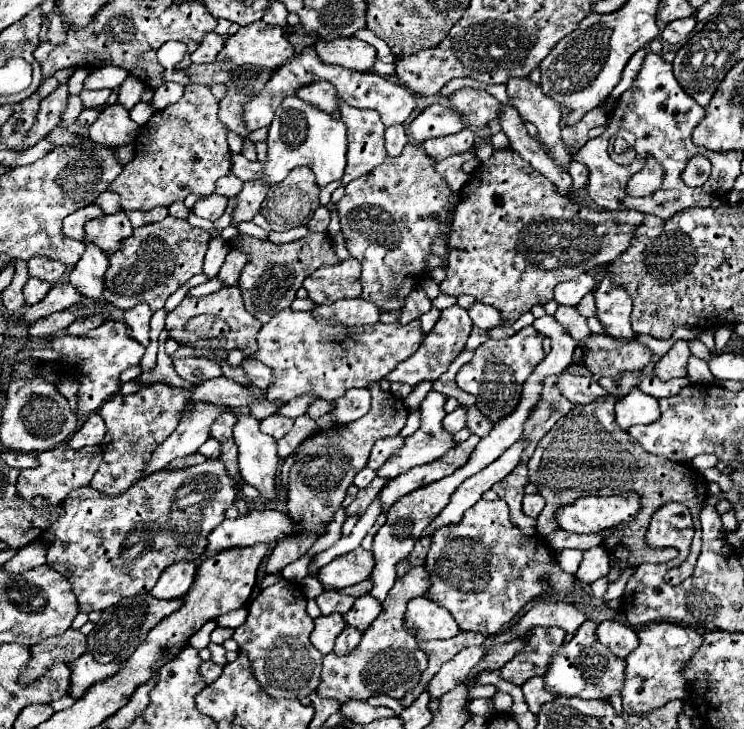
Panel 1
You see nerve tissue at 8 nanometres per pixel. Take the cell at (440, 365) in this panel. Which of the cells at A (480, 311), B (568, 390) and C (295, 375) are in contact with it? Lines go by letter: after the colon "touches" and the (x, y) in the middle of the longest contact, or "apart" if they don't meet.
A: touches (469, 317)
B: apart
C: touches (406, 357)

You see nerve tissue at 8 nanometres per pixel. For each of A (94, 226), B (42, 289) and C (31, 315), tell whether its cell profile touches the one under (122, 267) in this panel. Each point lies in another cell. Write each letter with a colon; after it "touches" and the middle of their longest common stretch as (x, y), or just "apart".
A: touches (120, 241)
B: apart
C: apart

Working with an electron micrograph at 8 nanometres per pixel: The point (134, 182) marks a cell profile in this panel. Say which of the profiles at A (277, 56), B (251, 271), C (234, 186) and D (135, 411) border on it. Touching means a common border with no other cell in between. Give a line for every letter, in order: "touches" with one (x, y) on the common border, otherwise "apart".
A: touches (220, 119)
B: apart
C: touches (217, 179)
D: apart

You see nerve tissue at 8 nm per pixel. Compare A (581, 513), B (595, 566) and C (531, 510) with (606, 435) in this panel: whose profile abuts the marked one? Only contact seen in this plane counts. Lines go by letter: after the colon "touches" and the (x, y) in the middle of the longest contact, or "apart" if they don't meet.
A: touches (607, 495)
B: touches (608, 558)
C: touches (544, 502)

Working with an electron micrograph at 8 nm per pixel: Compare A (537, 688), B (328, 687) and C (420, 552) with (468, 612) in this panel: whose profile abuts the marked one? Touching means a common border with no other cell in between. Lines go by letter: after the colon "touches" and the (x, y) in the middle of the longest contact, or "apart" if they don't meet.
A: apart
B: touches (428, 579)
C: touches (429, 549)

